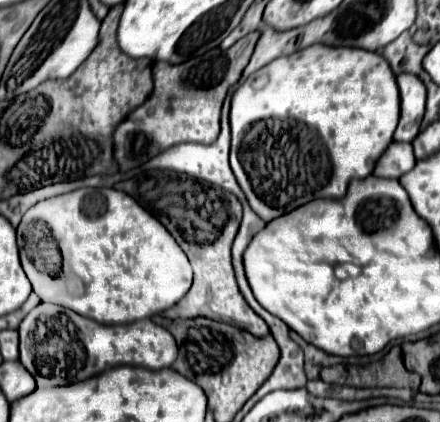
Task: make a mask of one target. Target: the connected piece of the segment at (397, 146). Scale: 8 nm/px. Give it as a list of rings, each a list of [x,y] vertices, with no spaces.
[[[394,141],[378,159],[374,175],[384,179],[400,179],[404,173],[412,171],[414,165],[416,165],[416,159],[412,153],[412,145]]]

